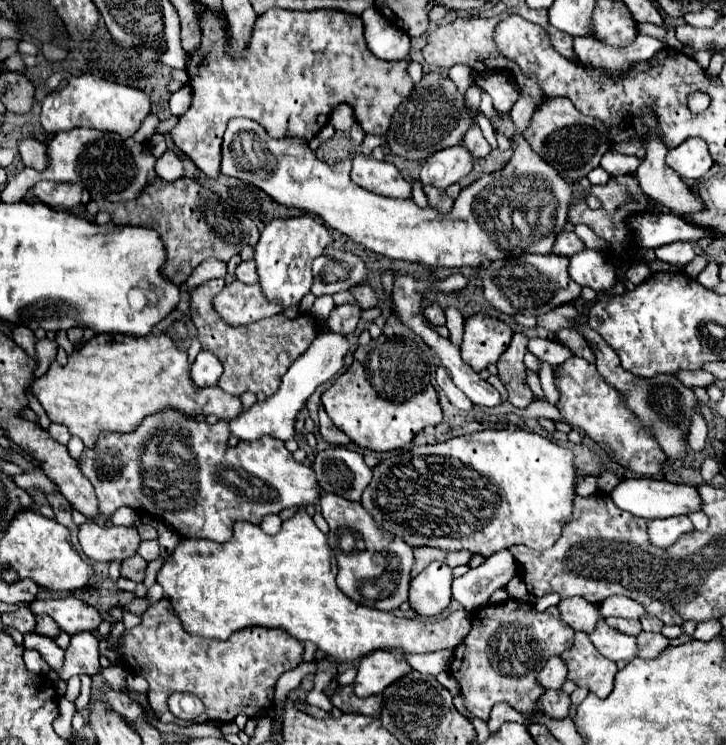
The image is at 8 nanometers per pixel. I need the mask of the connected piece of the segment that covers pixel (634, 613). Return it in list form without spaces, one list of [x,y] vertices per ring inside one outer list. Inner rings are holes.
[[[609,597],[607,601],[603,601],[603,605],[599,607],[603,617],[625,617],[625,619],[641,619],[647,615],[645,607],[631,601],[629,597]]]

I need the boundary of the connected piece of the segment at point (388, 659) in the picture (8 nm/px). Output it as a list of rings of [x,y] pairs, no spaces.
[[[375,651],[361,659],[357,677],[353,681],[353,691],[357,697],[369,697],[381,693],[391,681],[409,673],[411,667],[405,659],[397,659],[393,653]]]

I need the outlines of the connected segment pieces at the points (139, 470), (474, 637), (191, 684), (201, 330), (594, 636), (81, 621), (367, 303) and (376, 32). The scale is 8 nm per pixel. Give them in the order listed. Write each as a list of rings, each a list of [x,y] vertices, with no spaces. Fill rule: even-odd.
[[[157,413],[155,417],[147,417],[147,421],[143,421],[143,425],[139,425],[139,429],[135,429],[135,433],[103,433],[103,437],[97,441],[95,449],[83,451],[83,455],[79,459],[79,467],[83,469],[85,477],[93,483],[97,499],[99,499],[99,509],[105,517],[111,517],[121,505],[127,505],[127,507],[135,509],[137,513],[147,513],[151,517],[157,517],[157,519],[169,523],[183,537],[211,539],[211,541],[217,541],[217,543],[225,543],[233,537],[233,527],[235,527],[237,521],[247,521],[247,523],[259,525],[265,515],[279,513],[279,511],[289,509],[289,507],[301,507],[301,505],[313,503],[319,497],[321,489],[319,489],[319,483],[317,483],[317,477],[315,477],[313,469],[295,461],[293,455],[285,449],[283,441],[273,439],[273,437],[261,437],[259,441],[239,441],[237,447],[227,447],[227,439],[229,439],[227,427],[211,427],[205,421],[179,417],[179,413]]]
[[[503,601],[503,605],[485,605],[483,609],[477,609],[473,613],[473,629],[471,633],[463,639],[463,643],[455,649],[455,657],[451,663],[451,675],[457,679],[459,687],[461,687],[461,697],[465,699],[465,709],[487,721],[491,707],[505,701],[511,707],[515,707],[517,711],[525,713],[525,715],[533,715],[537,713],[537,703],[541,699],[541,695],[545,693],[545,687],[539,685],[537,681],[537,673],[539,669],[543,669],[545,661],[551,655],[561,655],[563,651],[567,651],[573,645],[573,637],[575,637],[575,629],[571,629],[559,615],[557,607],[549,607],[547,611],[539,613],[533,605],[529,603],[521,603],[521,601]]]
[[[161,599],[141,615],[141,623],[137,627],[123,633],[121,655],[127,671],[147,679],[149,705],[157,719],[161,723],[187,727],[189,721],[177,719],[167,707],[171,693],[183,691],[197,695],[205,703],[207,715],[199,721],[229,723],[237,717],[237,713],[255,717],[273,705],[273,689],[277,679],[301,663],[303,649],[299,641],[291,639],[291,635],[281,629],[241,629],[227,641],[191,635],[183,629],[171,601]]]
[[[211,279],[191,291],[191,317],[197,327],[199,341],[203,349],[215,353],[225,367],[225,373],[219,379],[219,387],[233,395],[241,395],[245,391],[263,391],[265,395],[271,395],[275,393],[275,389],[279,389],[281,377],[287,373],[291,363],[299,355],[303,355],[309,349],[311,341],[317,337],[317,323],[313,317],[307,315],[299,315],[293,321],[285,315],[273,315],[257,323],[231,327],[211,309],[211,297],[219,293],[223,285],[225,279]],[[263,333],[287,333],[287,337],[263,337]]]
[[[603,619],[599,621],[599,627],[589,635],[593,645],[599,649],[599,653],[611,661],[619,659],[633,659],[639,653],[637,637],[635,635],[625,635],[615,629],[611,629]]]
[[[71,595],[65,599],[39,599],[29,603],[29,609],[35,615],[49,615],[59,625],[59,629],[69,635],[79,631],[93,631],[101,623],[97,609]]]
[[[367,283],[363,285],[357,285],[355,289],[351,289],[353,297],[357,299],[357,303],[361,305],[361,309],[373,309],[381,303],[381,297],[377,291],[373,291],[373,287],[369,287]]]
[[[369,7],[361,15],[365,25],[365,41],[369,51],[383,61],[403,61],[409,55],[411,41],[407,33],[393,27],[375,7]]]

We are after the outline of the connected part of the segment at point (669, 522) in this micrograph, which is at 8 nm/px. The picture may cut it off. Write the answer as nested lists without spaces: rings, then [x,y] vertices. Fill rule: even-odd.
[[[685,515],[655,519],[655,521],[647,523],[647,533],[649,533],[651,545],[661,547],[661,549],[667,549],[667,547],[675,545],[675,541],[689,531],[693,531],[693,523]]]

